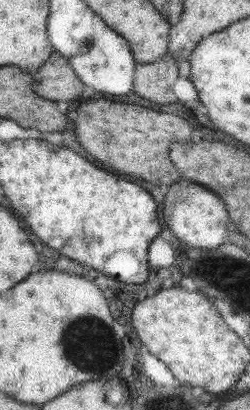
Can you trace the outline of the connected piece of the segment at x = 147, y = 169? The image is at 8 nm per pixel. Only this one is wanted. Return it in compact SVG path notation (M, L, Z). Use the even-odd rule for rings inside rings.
M106 99L82 102L76 109L74 121L76 141L106 167L116 171L136 175L150 183L172 183L178 179L178 171L168 159L168 143L190 141L190 125L174 115L156 113L138 105L128 103L112 103ZM118 107L126 107L118 117ZM164 145L164 147L162 147Z

